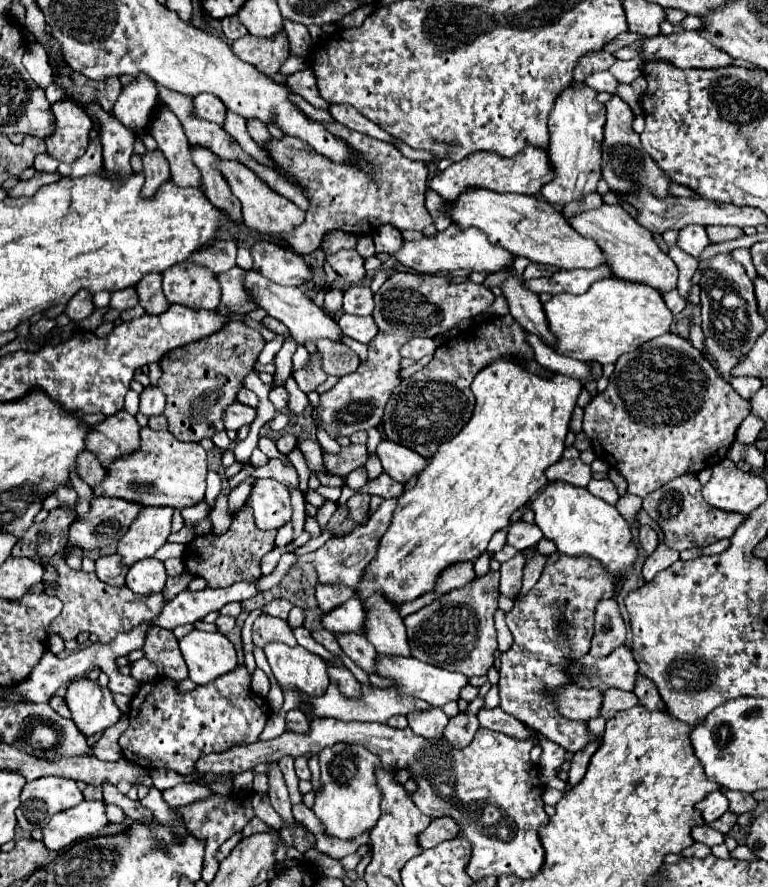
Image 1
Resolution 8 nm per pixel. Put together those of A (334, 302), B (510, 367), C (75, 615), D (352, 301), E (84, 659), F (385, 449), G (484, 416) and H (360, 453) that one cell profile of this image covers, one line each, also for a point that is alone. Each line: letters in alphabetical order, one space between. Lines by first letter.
A
B G
C
D
E
F
H

